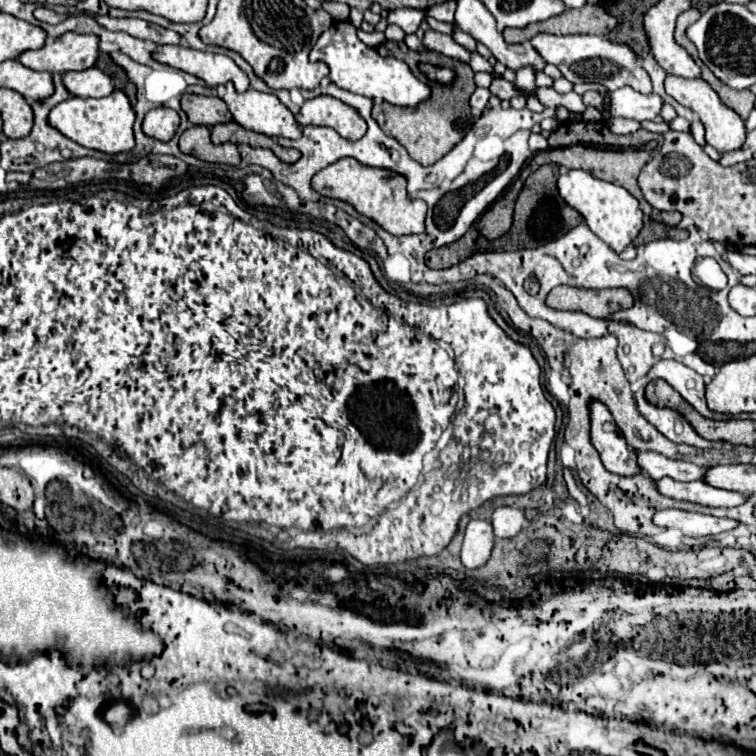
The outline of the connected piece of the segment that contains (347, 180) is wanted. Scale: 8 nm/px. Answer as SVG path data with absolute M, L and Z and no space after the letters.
M344 157L326 169L318 171L312 179L312 187L332 199L348 201L356 207L362 215L374 219L380 223L388 233L392 235L412 235L412 233L424 233L424 219L426 219L426 203L420 199L410 199L406 193L406 179L398 173L386 171L386 169L374 169L368 165L358 163L352 157Z

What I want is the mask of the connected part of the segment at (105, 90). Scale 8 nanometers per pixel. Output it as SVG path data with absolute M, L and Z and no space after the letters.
M98 67L84 71L68 71L64 75L64 85L76 97L106 97L114 91L112 77Z

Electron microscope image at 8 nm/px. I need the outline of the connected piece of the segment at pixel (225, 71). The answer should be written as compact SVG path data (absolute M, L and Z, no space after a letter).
M158 45L152 55L160 63L204 79L210 87L218 87L232 81L236 91L250 89L248 75L228 55L196 51L184 45Z

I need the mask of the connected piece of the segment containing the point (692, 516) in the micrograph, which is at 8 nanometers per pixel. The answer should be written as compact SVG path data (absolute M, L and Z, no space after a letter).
M664 509L654 515L654 523L660 527L672 527L680 529L688 537L700 537L700 535L714 535L730 531L738 525L734 519L720 519L704 513L690 513L680 509Z

